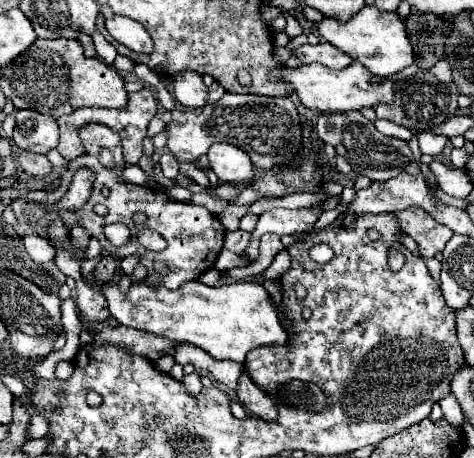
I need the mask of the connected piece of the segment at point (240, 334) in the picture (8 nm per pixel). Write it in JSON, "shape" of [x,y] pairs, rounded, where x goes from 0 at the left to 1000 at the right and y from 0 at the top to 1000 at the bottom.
{"shape":[[[241,611],[228,620],[194,616],[194,624],[211,624],[232,686],[257,712],[308,721],[376,747],[401,747],[435,764],[447,782],[515,795],[519,773],[540,755],[603,747],[603,729],[586,703],[570,642],[544,616],[494,616],[443,629],[414,611],[380,624],[376,633],[354,633],[342,620],[316,624],[308,611],[295,611],[274,620],[266,642],[257,642],[253,620]]]}

